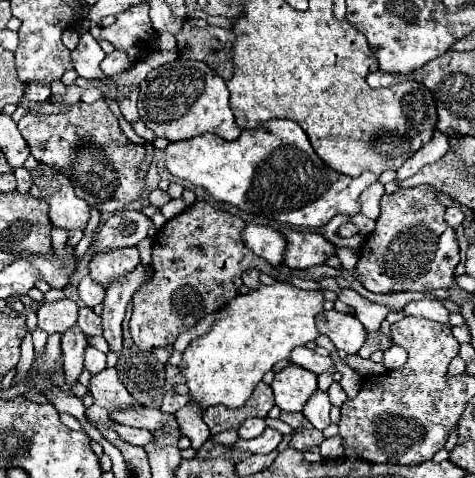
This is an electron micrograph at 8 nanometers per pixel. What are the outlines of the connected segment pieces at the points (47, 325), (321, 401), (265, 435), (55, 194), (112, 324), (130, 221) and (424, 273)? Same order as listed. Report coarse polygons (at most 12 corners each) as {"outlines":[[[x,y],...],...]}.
{"outlines":[[[62,298],[36,312],[38,328],[62,334],[74,326],[78,304]],[[316,390],[302,414],[316,430],[330,426],[328,394]],[[266,428],[254,440],[238,438],[232,448],[270,454],[282,434]],[[40,164],[30,194],[50,206],[52,226],[86,228],[90,206],[70,180]],[[140,263],[110,284],[102,330],[112,352],[122,350],[122,320],[132,294],[146,282]],[[138,210],[112,214],[94,250],[136,246],[150,218]],[[428,186],[380,200],[356,276],[370,292],[450,288],[458,258]]]}

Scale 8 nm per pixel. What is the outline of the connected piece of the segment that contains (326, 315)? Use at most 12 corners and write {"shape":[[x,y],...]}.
{"shape":[[324,310],[316,328],[340,352],[358,354],[366,328],[352,314]]}

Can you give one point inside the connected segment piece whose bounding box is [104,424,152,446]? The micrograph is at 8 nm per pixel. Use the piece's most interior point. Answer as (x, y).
(136, 436)

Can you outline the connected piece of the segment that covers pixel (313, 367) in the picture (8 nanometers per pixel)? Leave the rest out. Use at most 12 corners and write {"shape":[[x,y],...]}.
{"shape":[[306,346],[294,348],[290,360],[320,374],[334,372],[330,358]]}

